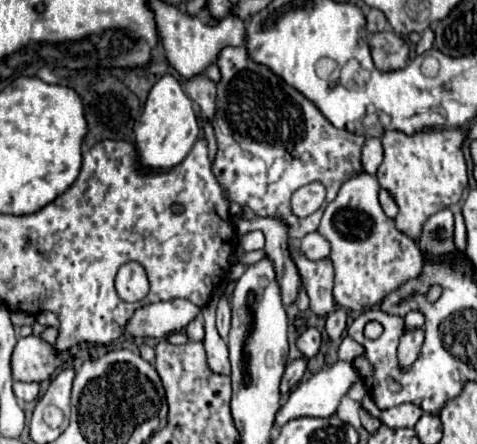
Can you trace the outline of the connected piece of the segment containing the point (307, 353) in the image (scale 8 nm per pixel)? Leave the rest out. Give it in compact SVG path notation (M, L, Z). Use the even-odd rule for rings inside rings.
M307 326L307 328L301 332L301 336L297 338L297 346L299 346L299 350L301 350L301 354L303 354L305 358L317 356L319 350L321 350L321 342L323 342L321 332L319 332L317 328L311 328L311 326Z

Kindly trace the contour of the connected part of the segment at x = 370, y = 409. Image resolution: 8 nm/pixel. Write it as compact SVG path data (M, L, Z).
M369 394L361 400L361 406L369 416L381 420L381 424L385 424L389 428L413 428L417 424L417 420L423 416L421 408L417 408L413 404L401 404L401 406L381 410L381 408L377 408L373 396L369 396Z

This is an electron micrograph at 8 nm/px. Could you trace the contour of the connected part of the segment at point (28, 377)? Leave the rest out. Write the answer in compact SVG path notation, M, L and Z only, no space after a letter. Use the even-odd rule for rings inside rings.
M37 336L19 338L11 358L13 380L43 382L69 358L71 354L57 354L51 344Z

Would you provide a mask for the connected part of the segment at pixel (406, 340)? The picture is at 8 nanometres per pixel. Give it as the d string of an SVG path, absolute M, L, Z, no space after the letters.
M415 330L415 332L405 332L401 336L401 342L399 342L399 352L397 352L397 358L399 358L399 366L403 372L407 372L411 368L411 364L415 362L419 350L421 350L421 344L423 344L423 330Z

